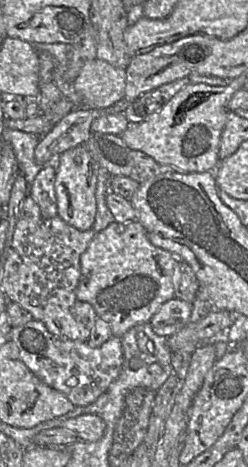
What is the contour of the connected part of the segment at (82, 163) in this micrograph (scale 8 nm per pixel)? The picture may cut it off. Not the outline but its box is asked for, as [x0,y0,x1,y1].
[55,145,98,231]

